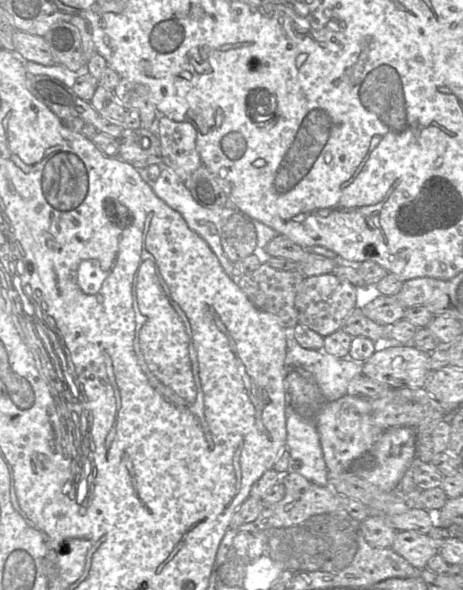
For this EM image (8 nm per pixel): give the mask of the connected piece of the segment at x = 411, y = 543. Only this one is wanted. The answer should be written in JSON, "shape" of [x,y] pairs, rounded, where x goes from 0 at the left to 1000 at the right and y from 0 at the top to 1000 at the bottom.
{"shape":[[[879,898],[855,903],[844,927],[905,966],[920,963],[927,947],[950,932],[924,905]]]}

